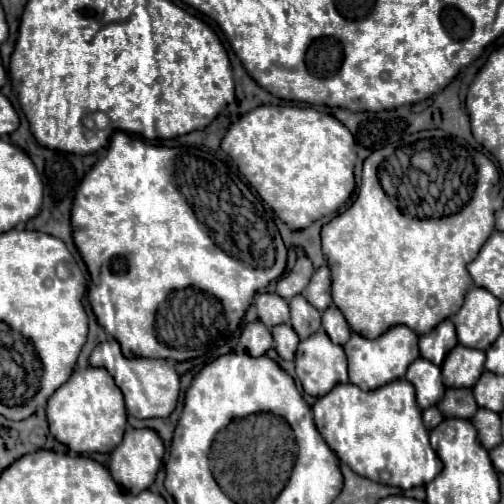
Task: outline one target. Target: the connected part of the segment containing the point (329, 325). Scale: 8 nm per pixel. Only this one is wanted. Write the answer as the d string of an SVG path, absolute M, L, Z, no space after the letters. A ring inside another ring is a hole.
M334 305L322 313L322 329L328 333L330 341L336 345L344 345L350 337L350 327L344 321L344 315L340 313L340 309L336 309Z

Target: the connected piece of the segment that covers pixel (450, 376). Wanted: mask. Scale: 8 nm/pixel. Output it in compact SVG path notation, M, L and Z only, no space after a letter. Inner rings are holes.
M456 345L452 353L444 359L442 377L446 387L474 387L484 371L486 353L480 349L470 349L464 345Z

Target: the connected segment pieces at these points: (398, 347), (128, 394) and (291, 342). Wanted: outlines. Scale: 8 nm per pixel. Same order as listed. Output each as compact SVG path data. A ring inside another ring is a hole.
M396 325L388 333L380 335L378 339L366 339L366 337L352 333L350 341L344 345L344 353L348 357L350 383L360 387L362 391L372 391L390 381L404 377L408 365L420 357L418 335L412 329L408 329L406 325Z
M110 339L100 343L92 355L90 355L90 365L92 367L104 367L124 393L126 409L128 415L138 417L138 419L150 419L150 417L168 417L176 403L178 403L178 393L180 393L180 379L174 367L164 361L164 359L144 359L144 357L134 357L126 359L120 351L120 345Z
M276 325L276 329L270 329L270 331L274 337L274 349L278 351L278 355L286 361L292 361L300 343L300 339L296 337L296 331L290 325Z

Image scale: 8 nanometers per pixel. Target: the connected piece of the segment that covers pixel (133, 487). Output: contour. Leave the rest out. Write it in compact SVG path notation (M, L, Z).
M128 427L122 445L118 445L110 455L108 469L110 469L110 473L118 485L122 485L128 493L138 495L140 491L146 491L154 483L156 473L162 465L162 457L164 457L164 443L160 447L160 437L152 429Z

